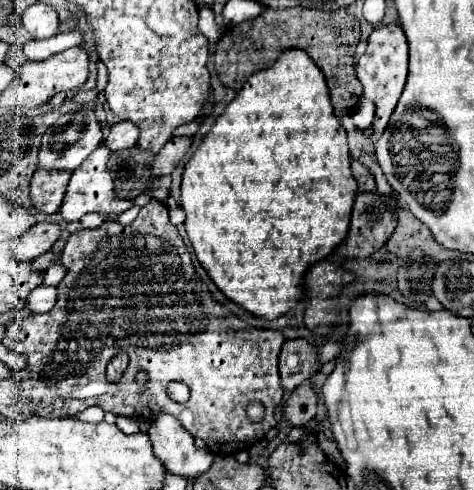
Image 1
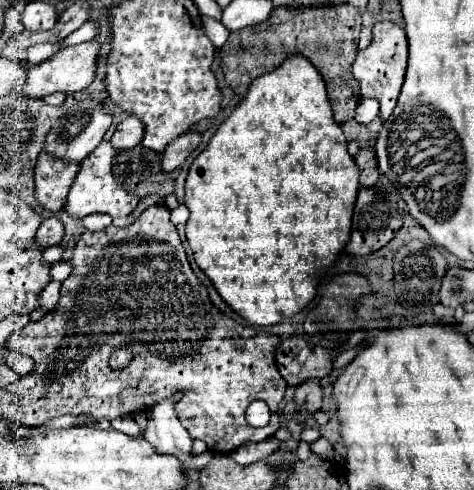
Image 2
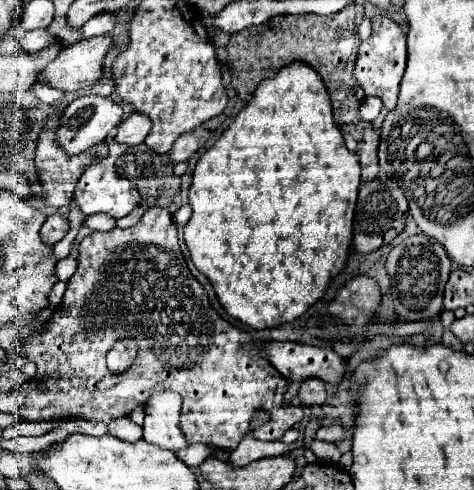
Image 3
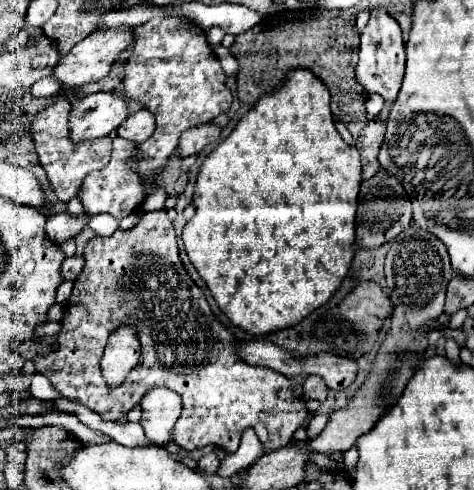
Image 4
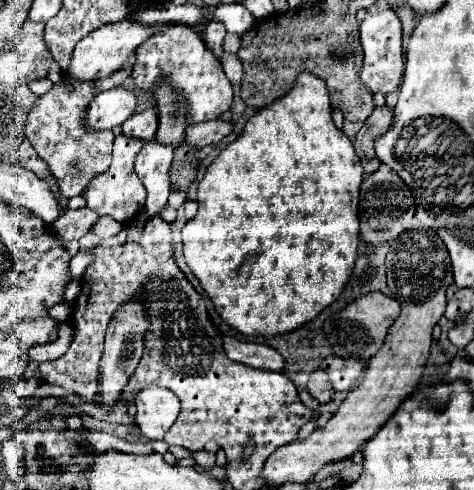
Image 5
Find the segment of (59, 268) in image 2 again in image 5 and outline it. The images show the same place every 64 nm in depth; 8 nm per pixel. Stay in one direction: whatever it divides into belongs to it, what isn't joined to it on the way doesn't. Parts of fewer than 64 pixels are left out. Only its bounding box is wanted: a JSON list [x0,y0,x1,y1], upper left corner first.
[70,252,94,278]

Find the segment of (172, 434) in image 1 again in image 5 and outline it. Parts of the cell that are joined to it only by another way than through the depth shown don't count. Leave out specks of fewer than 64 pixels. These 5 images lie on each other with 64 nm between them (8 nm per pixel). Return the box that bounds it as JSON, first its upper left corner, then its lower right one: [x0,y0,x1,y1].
[134,386,180,440]

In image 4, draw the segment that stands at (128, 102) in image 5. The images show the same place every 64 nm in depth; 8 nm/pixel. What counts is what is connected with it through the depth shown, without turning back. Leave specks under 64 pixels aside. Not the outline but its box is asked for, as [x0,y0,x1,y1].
[70,92,128,142]

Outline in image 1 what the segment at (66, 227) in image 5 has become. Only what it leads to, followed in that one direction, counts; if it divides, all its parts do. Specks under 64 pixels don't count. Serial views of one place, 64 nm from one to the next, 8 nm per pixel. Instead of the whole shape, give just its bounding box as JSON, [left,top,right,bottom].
[14,220,60,260]

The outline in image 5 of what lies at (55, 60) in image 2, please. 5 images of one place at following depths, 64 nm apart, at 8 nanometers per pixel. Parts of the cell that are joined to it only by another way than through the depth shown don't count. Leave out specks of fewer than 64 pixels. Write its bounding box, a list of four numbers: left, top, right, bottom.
[70,20,156,80]

